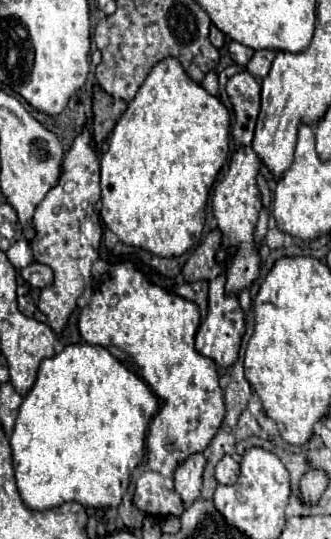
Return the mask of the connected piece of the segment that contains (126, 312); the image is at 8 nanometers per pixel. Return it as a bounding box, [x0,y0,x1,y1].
[79,262,225,518]

